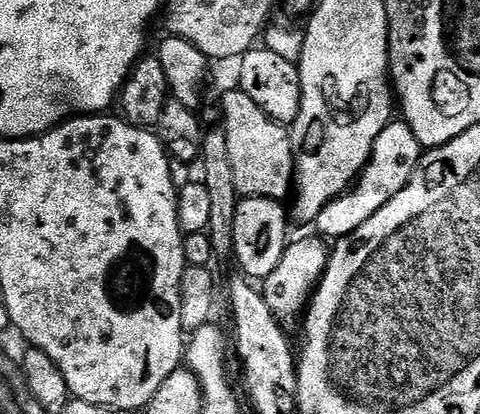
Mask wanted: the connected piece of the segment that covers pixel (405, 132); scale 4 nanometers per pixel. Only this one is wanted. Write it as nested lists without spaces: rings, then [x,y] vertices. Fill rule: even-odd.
[[[403,122],[387,124],[382,134],[378,134],[372,147],[372,157],[368,160],[364,171],[357,176],[356,183],[339,198],[331,200],[322,210],[322,214],[318,214],[314,225],[315,231],[320,231],[321,233],[317,233],[324,238],[329,238],[328,236],[343,238],[359,230],[367,220],[374,218],[374,214],[378,214],[400,190],[408,185],[413,170],[420,164],[421,155],[420,144],[414,138],[408,124]]]

